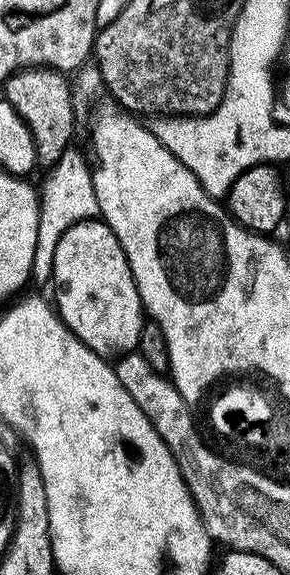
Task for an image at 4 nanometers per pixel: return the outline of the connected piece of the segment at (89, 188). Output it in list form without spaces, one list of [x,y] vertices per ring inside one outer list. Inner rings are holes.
[[[71,145],[60,157],[60,161],[49,164],[46,180],[43,181],[38,200],[38,228],[36,229],[36,253],[30,274],[33,282],[51,282],[54,274],[56,245],[67,229],[80,221],[99,218],[94,172],[91,164],[78,153],[77,146]]]

